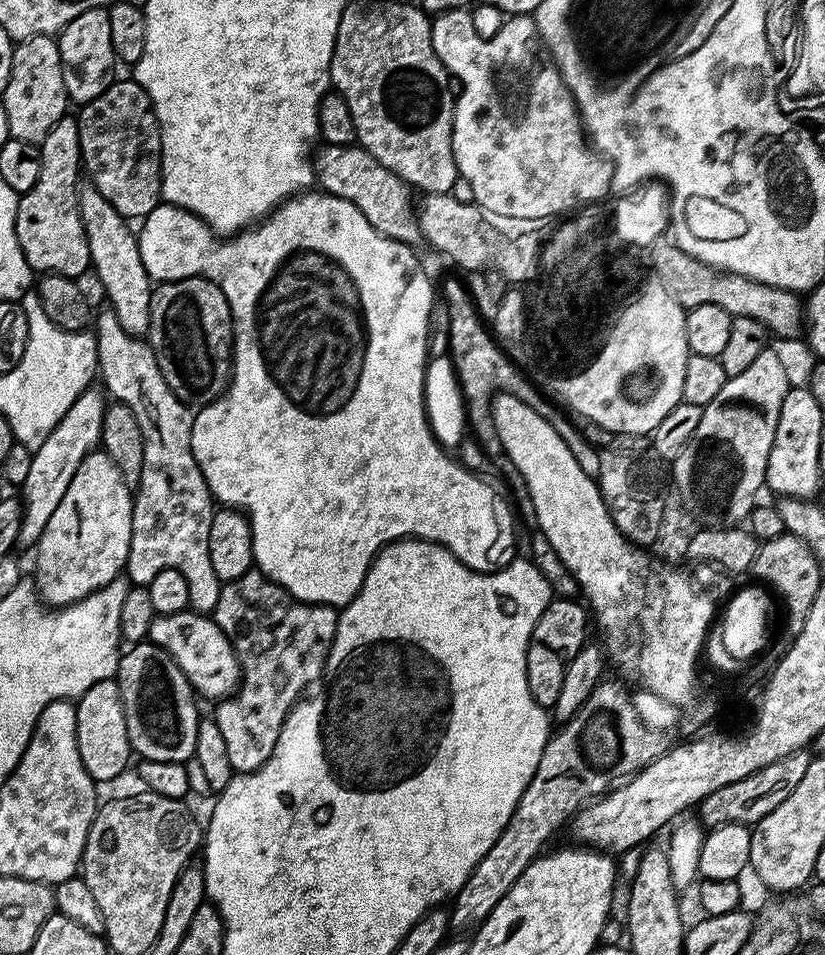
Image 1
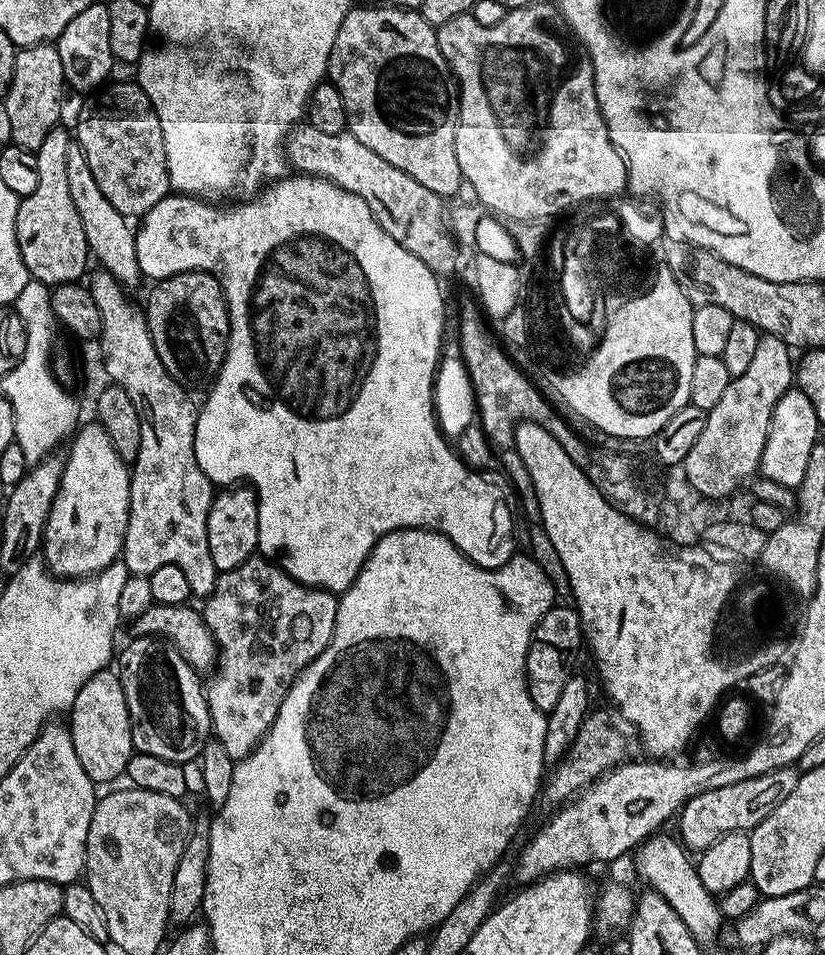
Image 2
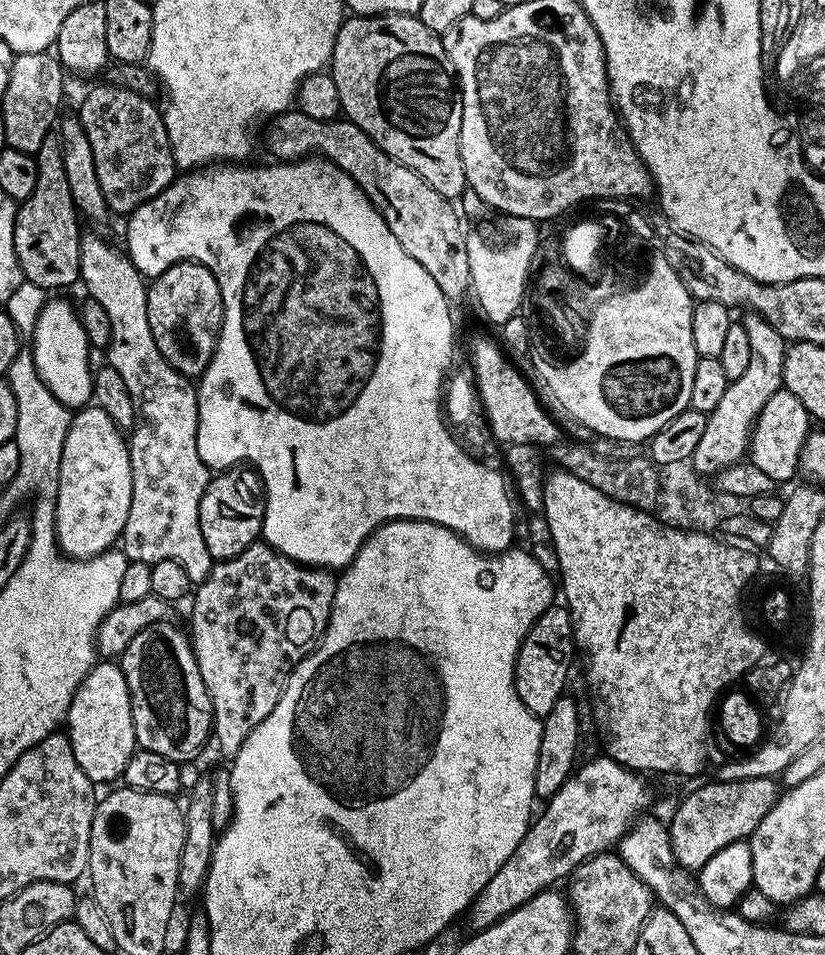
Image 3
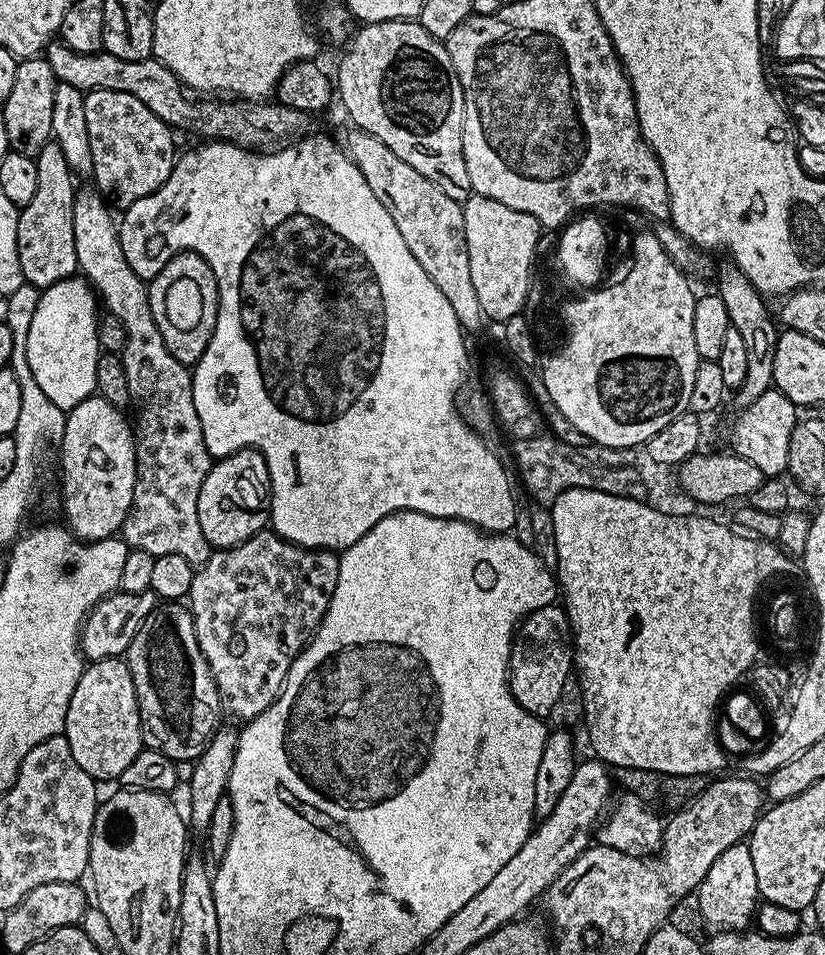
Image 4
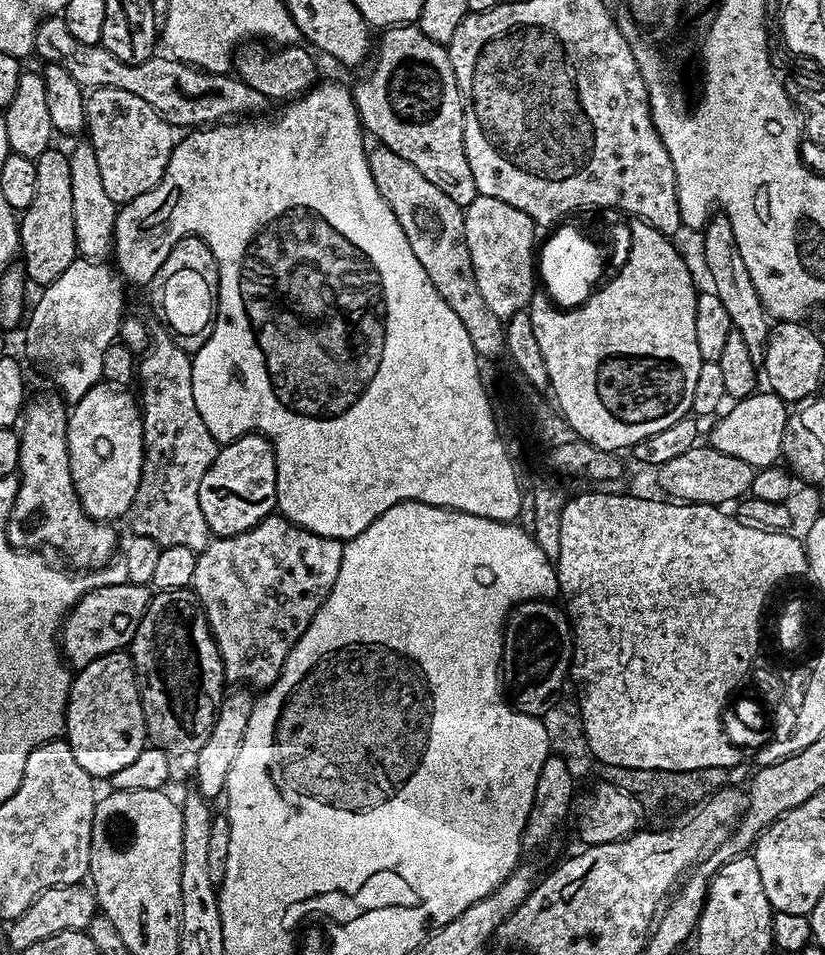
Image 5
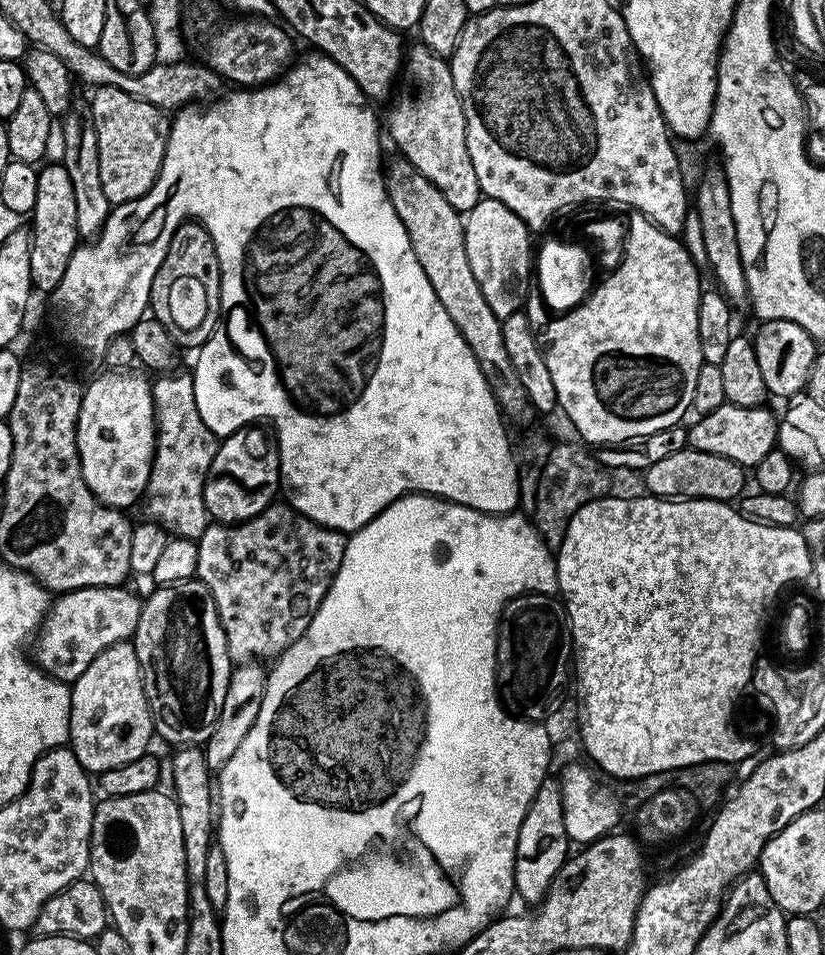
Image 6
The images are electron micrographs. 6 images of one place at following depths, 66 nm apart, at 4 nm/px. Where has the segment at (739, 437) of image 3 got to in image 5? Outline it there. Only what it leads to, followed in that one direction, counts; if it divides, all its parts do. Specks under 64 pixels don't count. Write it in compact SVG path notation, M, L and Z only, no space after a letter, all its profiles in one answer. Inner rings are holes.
M716 214L704 225L702 235L704 235L704 268L712 279L711 291L722 301L722 306L726 306L733 329L742 334L746 347L750 349L750 358L754 358L757 366L763 365L770 317L764 311L758 290L754 290L754 278L750 278L750 270L746 270L746 262L742 262L742 250L738 250L738 242L734 238L734 226L728 216Z

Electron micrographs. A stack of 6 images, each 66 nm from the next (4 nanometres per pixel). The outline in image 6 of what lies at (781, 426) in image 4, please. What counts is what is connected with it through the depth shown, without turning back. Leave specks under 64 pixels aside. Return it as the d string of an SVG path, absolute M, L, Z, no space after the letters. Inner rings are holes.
M725 402L718 406L718 410L699 417L695 422L696 425L688 428L688 443L691 447L706 454L722 454L722 458L730 458L748 470L755 469L756 464L777 447L778 416L768 406L747 408Z

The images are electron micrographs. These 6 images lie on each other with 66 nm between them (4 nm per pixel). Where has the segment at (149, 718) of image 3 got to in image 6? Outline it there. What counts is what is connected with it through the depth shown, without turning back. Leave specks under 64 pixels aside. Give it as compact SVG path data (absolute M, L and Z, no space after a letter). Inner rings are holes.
M198 578L179 580L155 589L142 603L134 643L140 673L144 679L144 693L152 715L155 735L171 746L202 746L210 738L218 722L218 710L226 702L226 686L230 686L230 674L234 662L228 656L226 634L214 606L210 590Z

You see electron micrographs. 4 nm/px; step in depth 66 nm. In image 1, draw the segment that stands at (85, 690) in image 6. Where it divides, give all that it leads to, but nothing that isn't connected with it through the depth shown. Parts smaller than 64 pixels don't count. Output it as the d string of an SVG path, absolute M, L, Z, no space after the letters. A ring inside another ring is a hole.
M115 679L103 680L86 694L75 701L76 733L78 734L78 754L82 758L82 766L97 782L116 780L128 768L128 759L133 759L134 753L128 741L126 730L126 714L122 706L122 694Z

